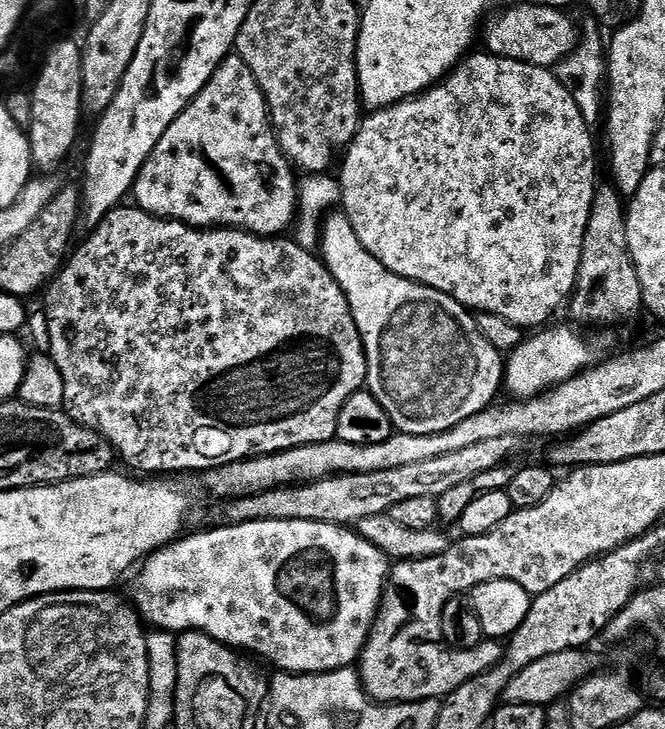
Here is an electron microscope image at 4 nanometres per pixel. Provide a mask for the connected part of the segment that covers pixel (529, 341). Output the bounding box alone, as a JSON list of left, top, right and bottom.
[503,327,594,400]

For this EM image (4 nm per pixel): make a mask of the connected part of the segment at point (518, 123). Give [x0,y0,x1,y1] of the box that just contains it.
[338,55,598,330]

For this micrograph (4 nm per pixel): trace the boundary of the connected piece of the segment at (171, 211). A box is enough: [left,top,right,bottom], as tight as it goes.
[134,54,298,238]

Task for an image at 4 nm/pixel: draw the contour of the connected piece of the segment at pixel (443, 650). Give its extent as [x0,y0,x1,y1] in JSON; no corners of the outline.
[358,542,504,704]

